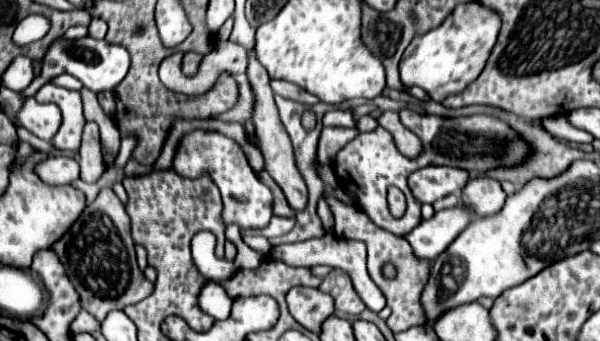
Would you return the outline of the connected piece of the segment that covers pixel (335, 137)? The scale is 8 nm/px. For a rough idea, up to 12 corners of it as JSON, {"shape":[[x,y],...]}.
{"shape":[[324,127],[318,141],[318,161],[328,163],[356,129]]}

